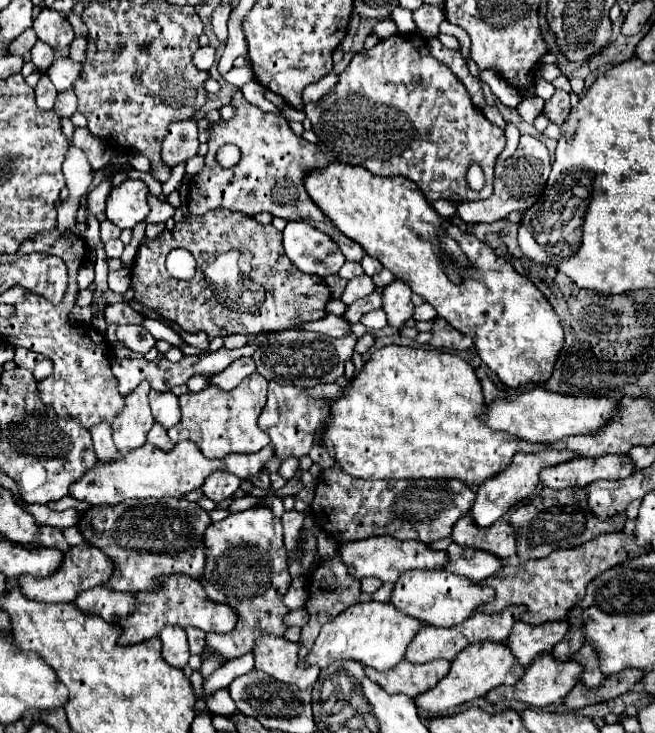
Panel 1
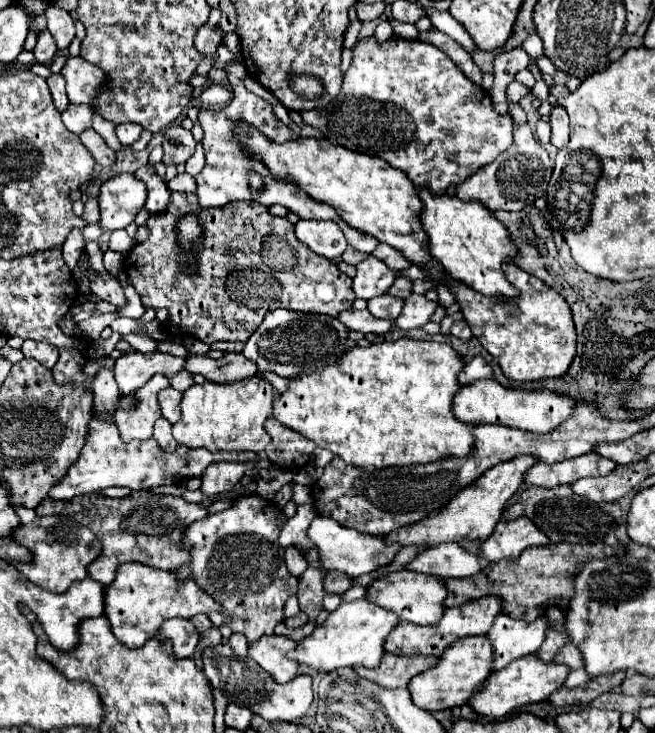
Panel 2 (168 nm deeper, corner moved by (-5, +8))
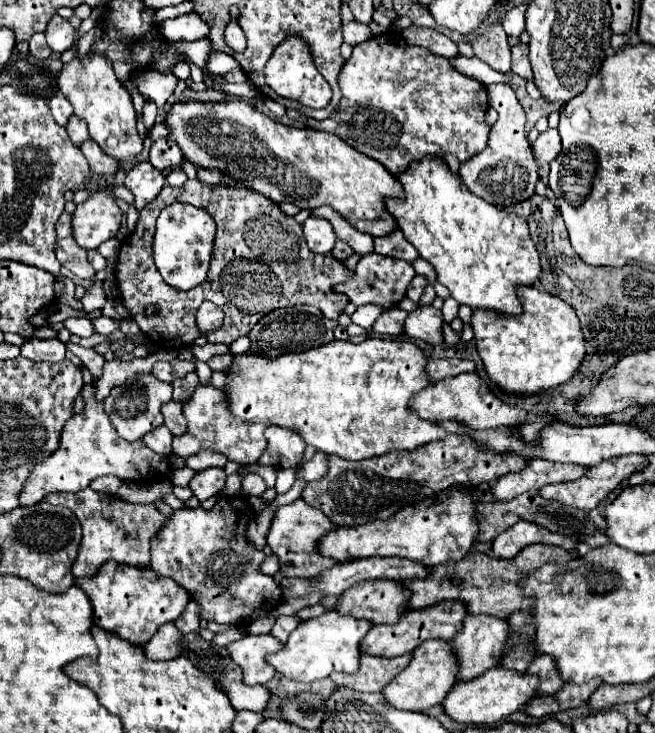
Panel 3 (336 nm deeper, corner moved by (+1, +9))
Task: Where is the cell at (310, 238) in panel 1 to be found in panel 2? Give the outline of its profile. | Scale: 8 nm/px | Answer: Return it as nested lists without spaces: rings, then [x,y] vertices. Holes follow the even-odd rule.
[[[304,221],[296,225],[296,237],[300,243],[310,247],[316,255],[326,257],[328,261],[338,261],[346,251],[348,243],[344,233],[334,221]]]

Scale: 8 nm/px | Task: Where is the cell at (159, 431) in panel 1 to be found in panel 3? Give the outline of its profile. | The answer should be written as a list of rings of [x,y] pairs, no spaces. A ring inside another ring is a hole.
[[[162,424],[160,428],[154,428],[152,432],[148,432],[142,442],[156,454],[162,456],[170,456],[172,454],[172,434],[168,432],[168,428]]]

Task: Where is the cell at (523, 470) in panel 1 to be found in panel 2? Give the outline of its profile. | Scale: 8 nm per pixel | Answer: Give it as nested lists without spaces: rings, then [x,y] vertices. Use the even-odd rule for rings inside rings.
[[[514,457],[510,461],[498,463],[494,469],[488,469],[474,485],[468,485],[442,513],[434,513],[430,521],[422,521],[422,525],[414,525],[414,529],[400,529],[398,533],[390,533],[386,537],[390,543],[400,545],[440,545],[440,543],[460,543],[462,539],[486,539],[494,531],[494,525],[502,519],[506,503],[520,489],[526,477],[526,469],[530,469],[538,457]]]

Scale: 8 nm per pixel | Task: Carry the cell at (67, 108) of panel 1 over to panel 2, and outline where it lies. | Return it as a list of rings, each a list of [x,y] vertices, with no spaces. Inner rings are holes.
[[[70,103],[66,107],[66,111],[62,111],[62,121],[72,133],[80,135],[84,129],[88,129],[92,125],[92,121],[90,121],[92,113],[94,111],[90,109],[90,105],[74,105],[74,103]]]

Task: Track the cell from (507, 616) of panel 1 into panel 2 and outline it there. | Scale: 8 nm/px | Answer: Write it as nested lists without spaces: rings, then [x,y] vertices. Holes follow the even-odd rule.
[[[482,597],[476,601],[468,601],[460,607],[452,607],[446,609],[446,617],[442,617],[442,621],[438,621],[438,625],[414,625],[408,621],[400,621],[398,629],[394,629],[394,633],[390,633],[390,637],[386,639],[386,651],[394,653],[394,655],[436,655],[440,657],[446,647],[450,647],[454,641],[466,637],[466,635],[486,635],[494,623],[494,619],[502,613],[502,599],[500,597]]]

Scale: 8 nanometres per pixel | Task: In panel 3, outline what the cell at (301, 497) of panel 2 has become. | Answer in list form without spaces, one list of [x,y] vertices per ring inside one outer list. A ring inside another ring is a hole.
[[[300,498],[294,500],[292,504],[278,506],[274,510],[274,518],[266,534],[266,542],[280,560],[280,572],[286,578],[312,578],[322,570],[336,566],[336,560],[324,560],[324,556],[316,554],[316,540],[320,540],[320,536],[324,536],[324,532],[330,532],[332,528],[334,524],[328,520],[328,516],[316,512],[314,508],[308,508],[308,504],[304,504],[304,500]]]

